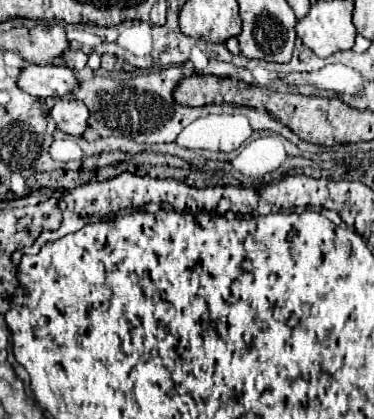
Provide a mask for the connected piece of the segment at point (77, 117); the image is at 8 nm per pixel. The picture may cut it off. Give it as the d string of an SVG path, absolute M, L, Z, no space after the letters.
M67 96L55 102L55 106L49 110L49 116L53 118L57 130L71 134L71 136L81 136L83 130L87 128L89 110L83 102Z

